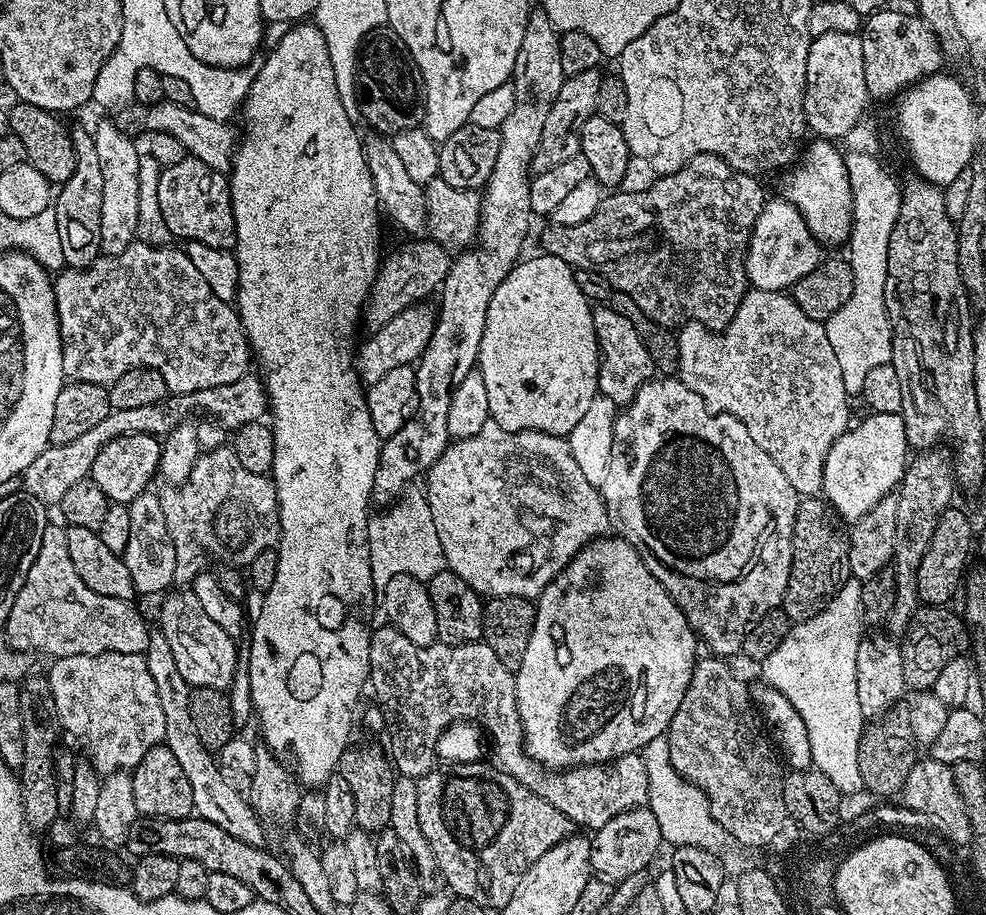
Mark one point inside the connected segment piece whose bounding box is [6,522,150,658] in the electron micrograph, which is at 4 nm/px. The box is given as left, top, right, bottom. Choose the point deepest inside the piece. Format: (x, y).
(55, 612)

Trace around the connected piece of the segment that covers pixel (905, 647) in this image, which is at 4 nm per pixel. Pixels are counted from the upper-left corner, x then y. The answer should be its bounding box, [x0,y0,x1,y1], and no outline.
[902,606,970,693]

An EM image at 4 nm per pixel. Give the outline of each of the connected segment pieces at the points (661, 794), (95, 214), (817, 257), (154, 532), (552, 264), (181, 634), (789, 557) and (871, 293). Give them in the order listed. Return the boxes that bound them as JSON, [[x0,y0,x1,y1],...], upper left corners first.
[[642,739,726,853],[55,129,102,268],[744,198,822,293],[124,490,174,596],[478,254,600,437],[158,590,237,690],[599,378,801,658],[824,280,892,396]]

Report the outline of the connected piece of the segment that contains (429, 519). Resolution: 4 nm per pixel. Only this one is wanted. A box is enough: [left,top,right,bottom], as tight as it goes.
[369,487,445,590]

